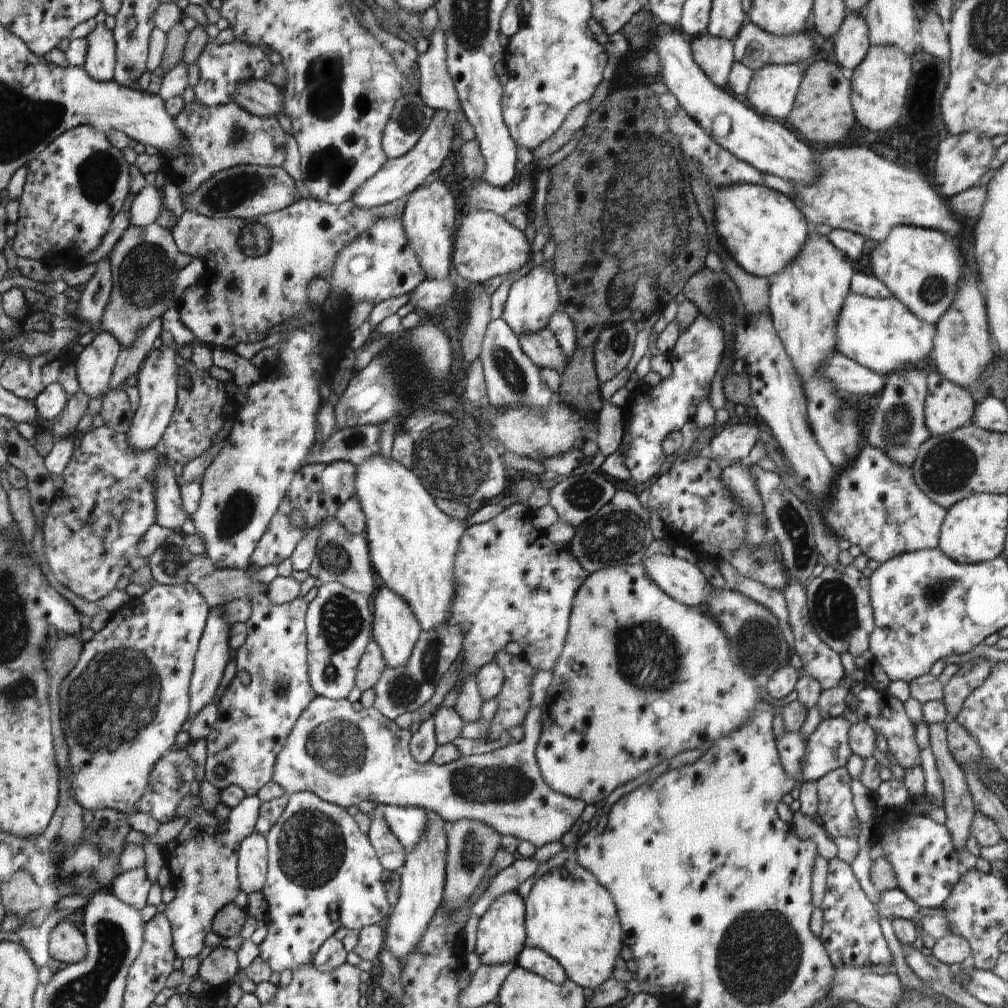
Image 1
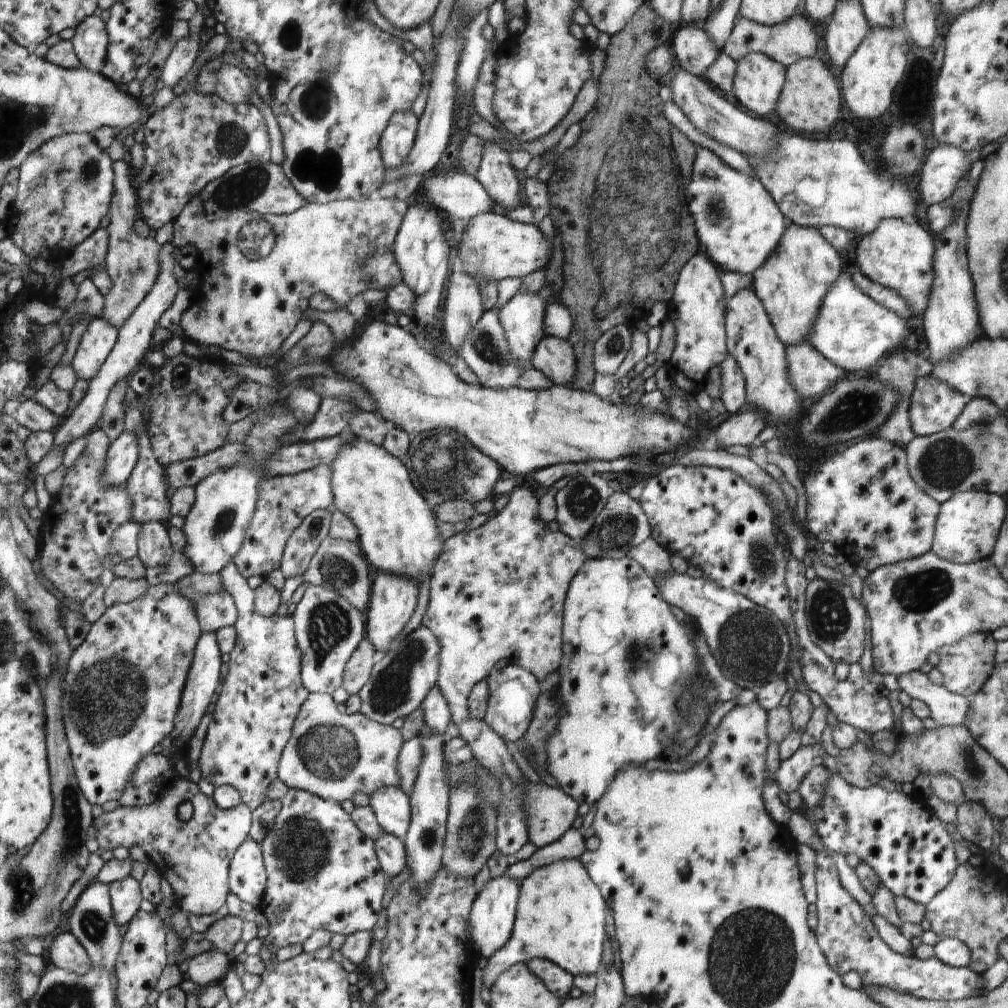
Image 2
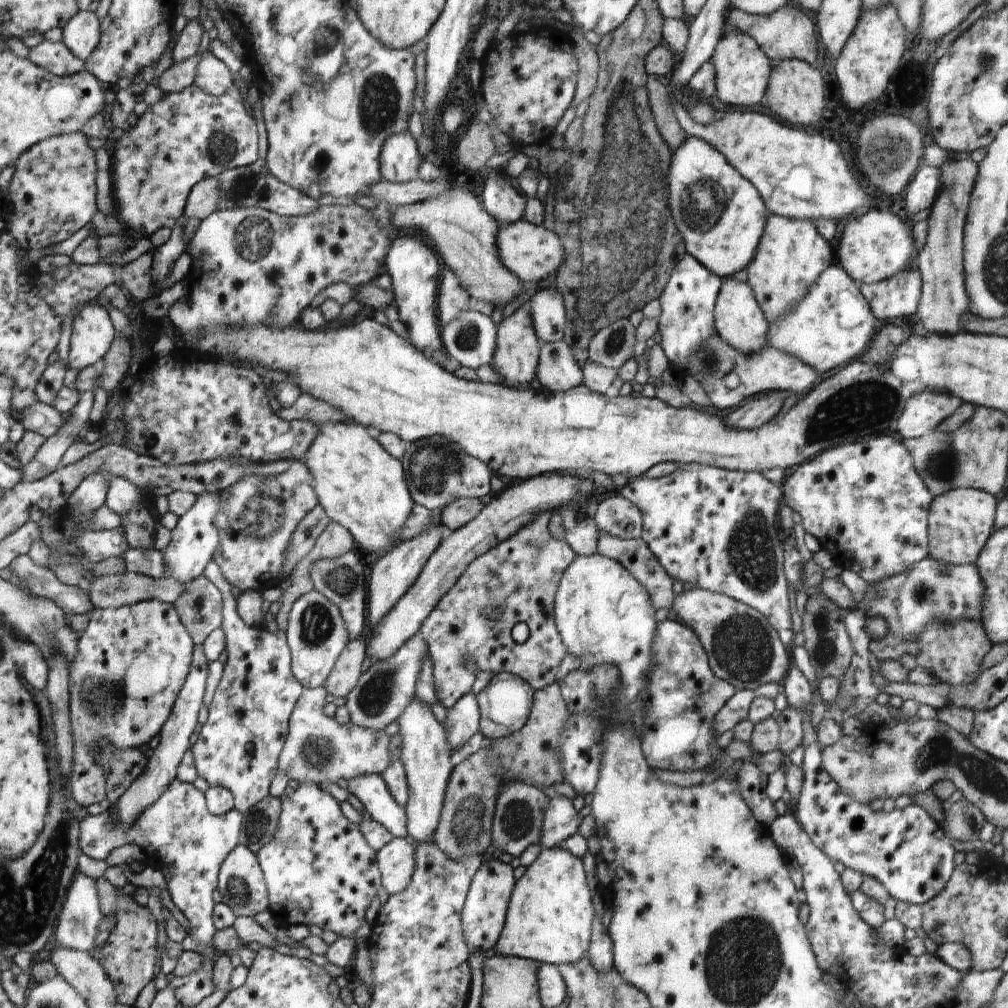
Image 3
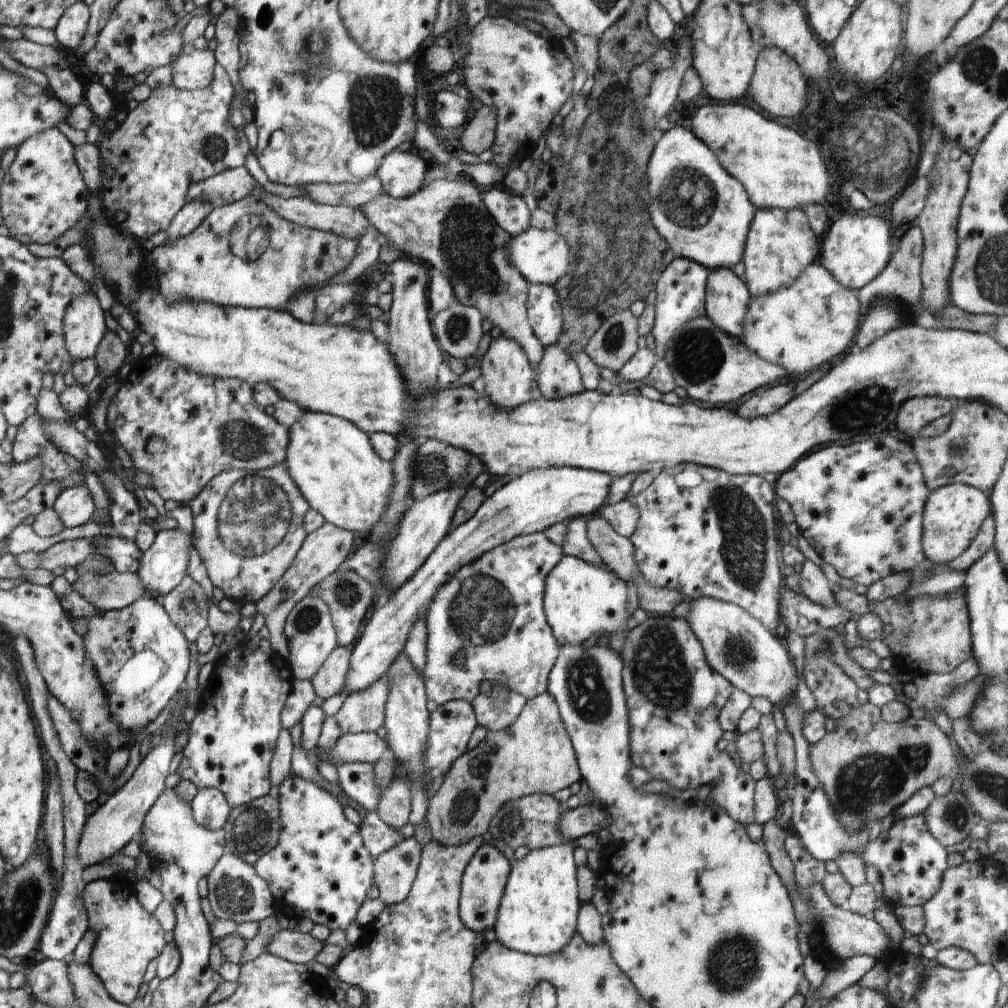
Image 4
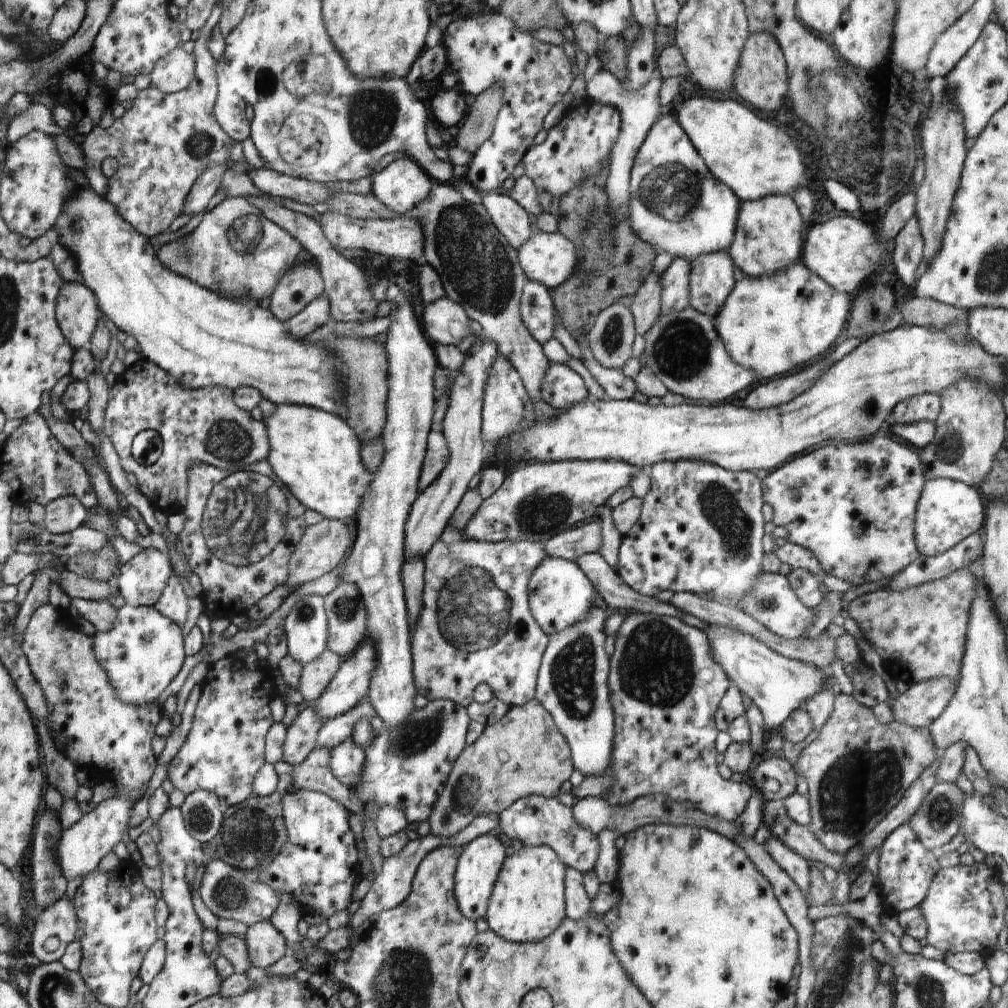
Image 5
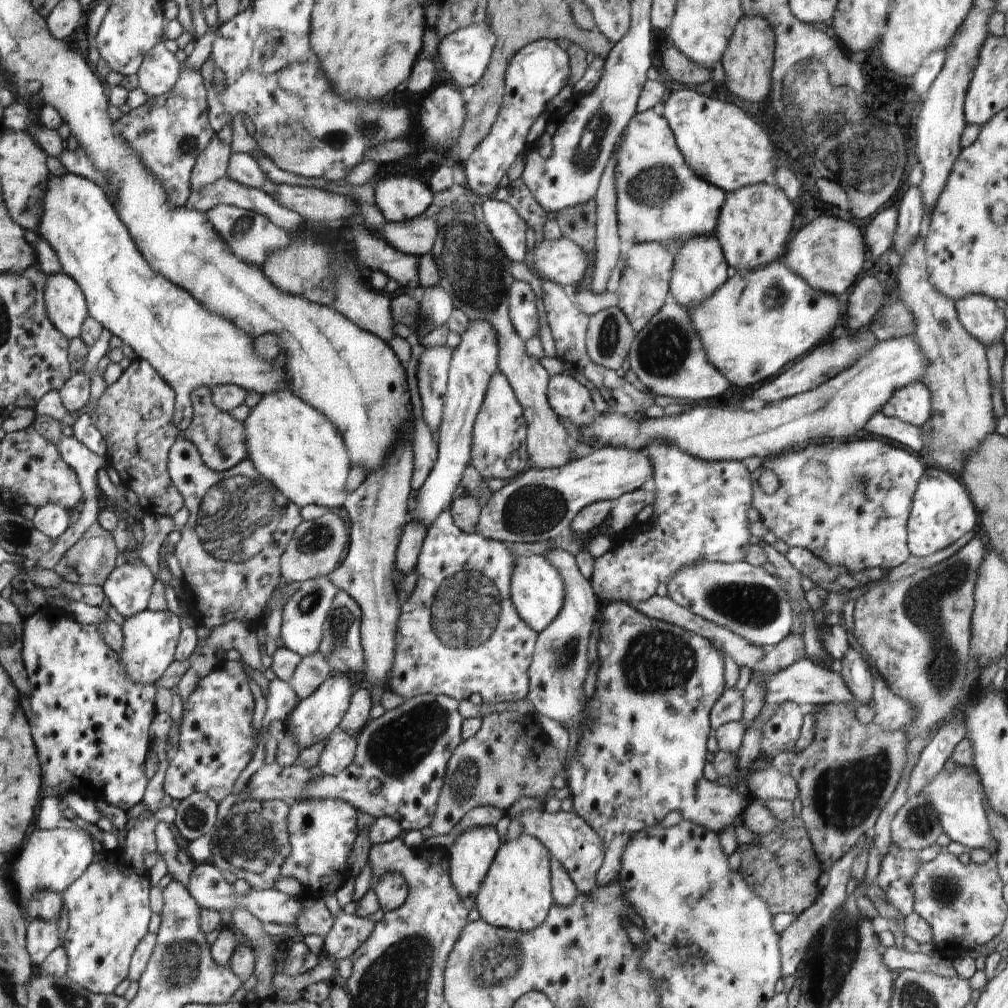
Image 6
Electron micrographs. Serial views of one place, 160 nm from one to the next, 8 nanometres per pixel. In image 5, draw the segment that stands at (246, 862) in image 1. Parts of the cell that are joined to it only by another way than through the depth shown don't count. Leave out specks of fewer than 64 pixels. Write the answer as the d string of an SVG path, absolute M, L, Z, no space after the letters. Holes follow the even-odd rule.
M212 858L205 866L199 881L199 895L216 918L230 918L246 925L268 921L278 910L281 894L273 887L254 882L256 872L237 869L218 858Z

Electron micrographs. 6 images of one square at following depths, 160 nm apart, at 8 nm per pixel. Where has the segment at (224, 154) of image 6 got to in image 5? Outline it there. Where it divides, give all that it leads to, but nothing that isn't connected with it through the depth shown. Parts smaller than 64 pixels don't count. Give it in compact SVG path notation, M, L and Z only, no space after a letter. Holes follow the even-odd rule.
M217 164L206 169L197 178L197 181L193 184L193 188L190 189L183 213L193 214L193 217L202 212L206 208L210 198L216 194L216 191L221 186L222 177L225 176L227 170L228 166L225 164Z

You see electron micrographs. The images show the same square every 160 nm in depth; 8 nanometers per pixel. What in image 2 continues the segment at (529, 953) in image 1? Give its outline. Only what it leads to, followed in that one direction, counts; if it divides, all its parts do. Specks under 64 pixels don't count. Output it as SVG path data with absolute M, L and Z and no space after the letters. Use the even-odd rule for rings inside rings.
M532 958L524 964L549 987L550 991L560 995L561 998L568 997L574 984L574 977L568 971L544 958Z

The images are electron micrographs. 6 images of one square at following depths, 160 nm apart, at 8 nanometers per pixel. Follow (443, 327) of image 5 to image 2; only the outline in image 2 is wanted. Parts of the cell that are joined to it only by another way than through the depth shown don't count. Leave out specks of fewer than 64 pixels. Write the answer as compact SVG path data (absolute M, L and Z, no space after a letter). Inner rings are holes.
M497 310L485 311L482 318L474 324L474 328L466 334L462 346L460 346L460 357L468 367L478 376L478 381L486 388L496 390L508 390L518 387L518 381L525 372L525 365L520 364L508 348L504 328L500 325Z

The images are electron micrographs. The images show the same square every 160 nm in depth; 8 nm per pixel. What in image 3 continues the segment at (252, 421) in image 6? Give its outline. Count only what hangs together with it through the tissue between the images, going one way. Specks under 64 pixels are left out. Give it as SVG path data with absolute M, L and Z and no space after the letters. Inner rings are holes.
M350 422L320 423L318 438L314 440L302 461L312 472L318 499L321 500L320 504L325 508L328 518L350 530L362 551L381 555L396 546L394 538L404 528L404 522L410 516L416 502L410 494L408 477L402 463L377 441L369 428Z

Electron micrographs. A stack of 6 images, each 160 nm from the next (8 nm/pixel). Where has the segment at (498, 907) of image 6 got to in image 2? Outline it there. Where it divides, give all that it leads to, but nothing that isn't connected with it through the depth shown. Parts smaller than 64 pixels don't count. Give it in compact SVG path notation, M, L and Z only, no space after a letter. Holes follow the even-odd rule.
M578 859L558 860L528 874L521 886L513 937L482 970L485 993L492 988L494 980L504 974L504 970L532 958L550 960L573 977L596 975L604 952L606 908L600 888L589 877L588 868Z

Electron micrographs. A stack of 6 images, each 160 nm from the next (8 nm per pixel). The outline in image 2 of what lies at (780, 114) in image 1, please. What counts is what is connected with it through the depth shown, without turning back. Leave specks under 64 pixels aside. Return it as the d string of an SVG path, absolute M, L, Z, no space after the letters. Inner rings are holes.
M750 52L744 60L736 62L736 76L734 76L734 94L748 112L754 112L758 116L766 116L776 108L776 102L780 98L784 80L786 80L786 68L781 63L774 61L764 54Z

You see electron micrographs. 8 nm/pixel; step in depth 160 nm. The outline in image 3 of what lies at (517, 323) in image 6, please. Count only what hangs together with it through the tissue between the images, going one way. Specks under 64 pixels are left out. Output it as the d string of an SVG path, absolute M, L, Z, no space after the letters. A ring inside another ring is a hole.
M555 288L537 289L530 300L534 330L540 343L562 341L564 326L564 299Z

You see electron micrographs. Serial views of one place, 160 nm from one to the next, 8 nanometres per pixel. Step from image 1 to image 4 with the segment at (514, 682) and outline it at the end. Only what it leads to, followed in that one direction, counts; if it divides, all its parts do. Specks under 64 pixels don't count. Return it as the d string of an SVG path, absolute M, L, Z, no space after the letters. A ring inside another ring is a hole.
M495 683L488 694L480 694L472 701L473 709L477 717L477 723L488 731L508 729L518 712L523 708L525 699L522 695L510 694L502 683Z

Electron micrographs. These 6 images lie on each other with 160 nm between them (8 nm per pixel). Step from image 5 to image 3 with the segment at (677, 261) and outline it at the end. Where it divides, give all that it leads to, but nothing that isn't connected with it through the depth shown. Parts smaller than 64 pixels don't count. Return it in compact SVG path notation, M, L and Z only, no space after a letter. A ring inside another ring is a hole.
M688 254L677 268L674 268L672 276L659 298L662 313L657 319L658 330L662 334L659 345L664 350L669 364L688 368L690 356L706 340L710 340L710 336L717 335L716 308L723 280L701 262L698 262L697 258Z

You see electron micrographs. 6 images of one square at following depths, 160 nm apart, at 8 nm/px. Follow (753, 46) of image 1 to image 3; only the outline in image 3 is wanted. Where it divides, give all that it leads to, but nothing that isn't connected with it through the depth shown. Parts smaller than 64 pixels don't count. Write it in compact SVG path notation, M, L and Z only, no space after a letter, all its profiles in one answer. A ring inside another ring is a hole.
M792 2L781 6L768 16L753 15L742 9L730 8L727 16L727 22L735 29L749 34L759 47L768 55L774 64L780 63L784 59L798 59L814 64L818 54L818 36L816 36L816 26L814 22L798 8L792 8Z

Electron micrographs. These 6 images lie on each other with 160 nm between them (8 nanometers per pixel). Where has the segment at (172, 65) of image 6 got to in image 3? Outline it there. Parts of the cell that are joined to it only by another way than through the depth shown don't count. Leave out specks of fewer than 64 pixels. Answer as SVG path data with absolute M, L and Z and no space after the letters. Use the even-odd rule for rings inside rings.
M206 52L196 65L192 85L201 88L206 94L220 96L234 83L226 65L212 53Z

